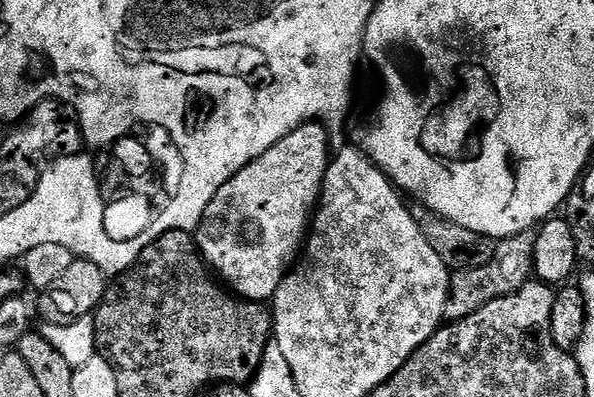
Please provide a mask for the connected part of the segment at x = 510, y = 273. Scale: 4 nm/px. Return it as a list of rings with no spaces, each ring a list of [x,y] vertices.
[[[535,230],[523,231],[509,239],[501,239],[495,244],[492,259],[486,265],[458,271],[452,275],[448,290],[448,304],[444,310],[444,318],[448,321],[465,319],[470,313],[478,313],[482,305],[490,305],[498,297],[506,297],[533,278]]]

